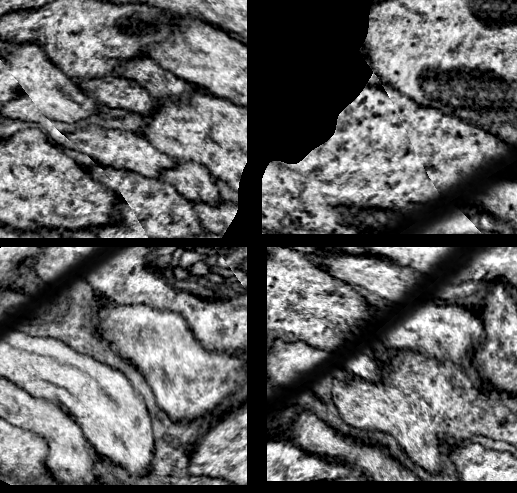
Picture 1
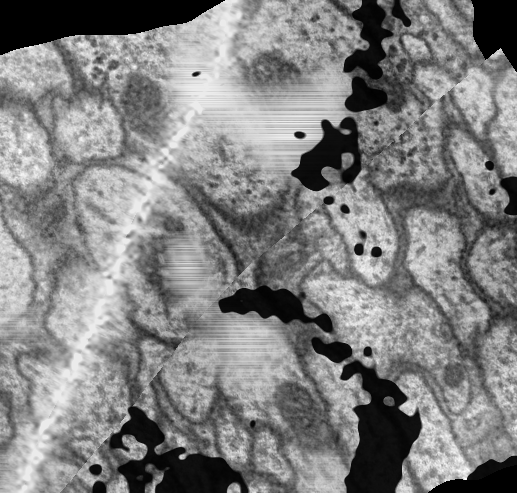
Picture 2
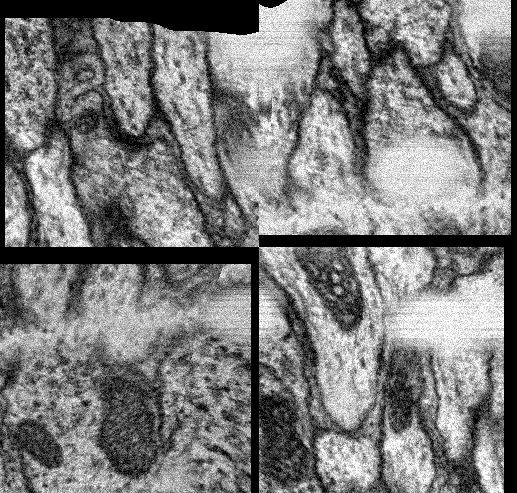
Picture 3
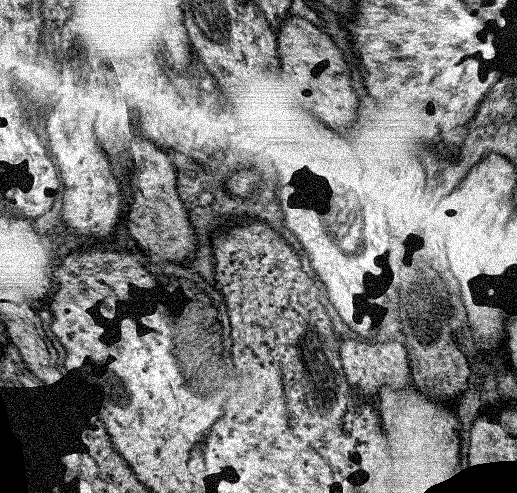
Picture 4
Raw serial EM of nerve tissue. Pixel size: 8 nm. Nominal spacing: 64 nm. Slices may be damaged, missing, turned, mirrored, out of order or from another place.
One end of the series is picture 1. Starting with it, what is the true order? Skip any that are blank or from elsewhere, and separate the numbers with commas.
1, 2, 3, 4

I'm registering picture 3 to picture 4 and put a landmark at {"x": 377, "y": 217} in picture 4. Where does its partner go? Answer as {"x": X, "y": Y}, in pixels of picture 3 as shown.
{"x": 369, "y": 281}

